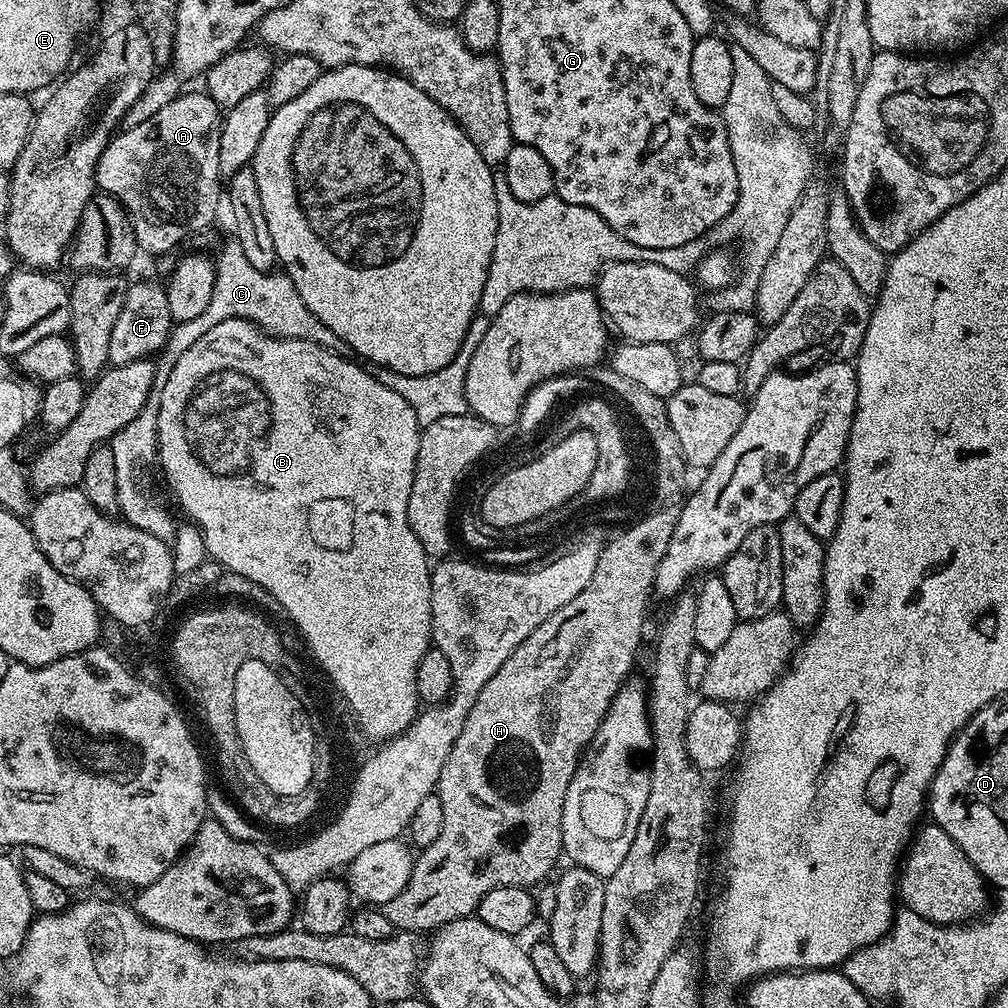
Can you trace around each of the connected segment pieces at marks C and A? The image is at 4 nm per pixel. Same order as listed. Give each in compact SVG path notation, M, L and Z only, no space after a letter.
M228 238L224 244L224 249L220 252L220 257L217 255L214 263L216 266L214 295L210 298L210 303L206 305L206 310L202 310L202 314L198 314L198 318L190 318L190 322L182 322L173 327L172 333L168 336L167 344L164 345L158 356L155 382L157 389L164 389L166 380L170 378L170 370L174 370L174 362L178 362L178 358L182 358L182 354L186 350L190 350L190 346L194 346L194 342L198 342L198 338L202 338L202 334L206 334L206 330L210 330L213 326L218 326L218 322L226 322L230 318L250 320L261 332L267 332L268 335L276 336L280 340L314 342L339 356L349 355L350 350L346 346L346 342L342 342L342 338L338 338L338 334L334 334L334 330L330 330L330 326L326 326L321 320L314 318L314 314L310 314L306 302L302 302L302 298L290 277L280 270L263 272L257 270L255 266L250 266L250 261L246 259L242 246L235 238Z
M181 91L170 106L162 106L158 114L138 122L138 126L121 131L109 140L96 167L96 187L101 193L115 196L124 205L136 229L136 242L141 253L168 252L191 232L200 232L222 208L222 177L218 170L218 142L222 109L207 91Z

